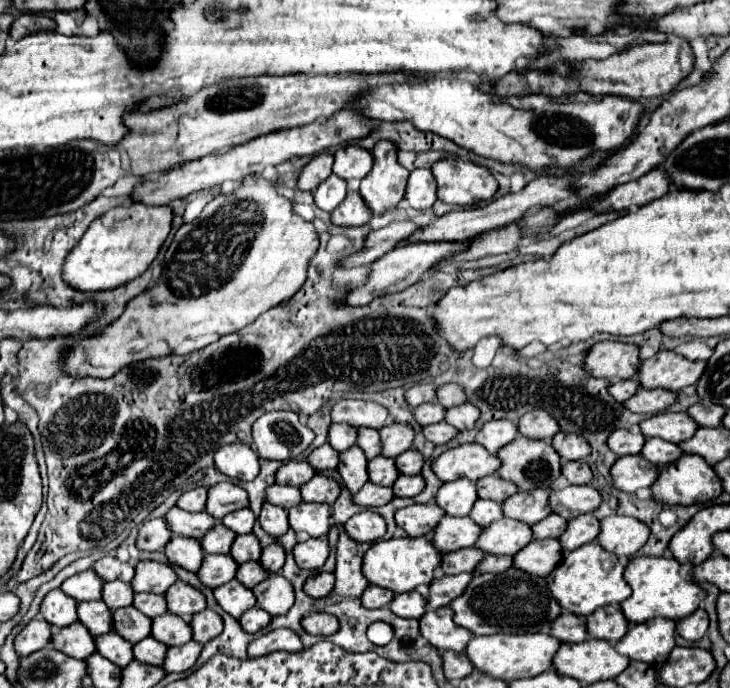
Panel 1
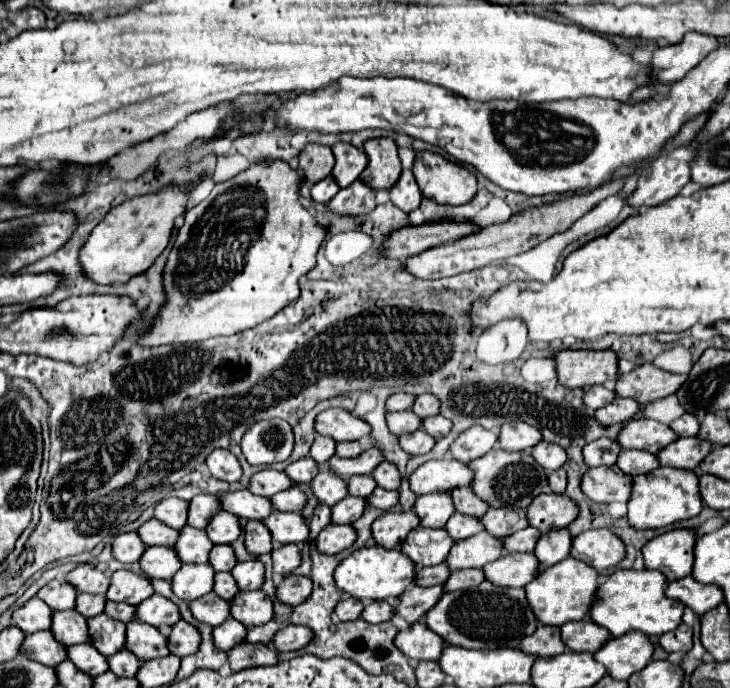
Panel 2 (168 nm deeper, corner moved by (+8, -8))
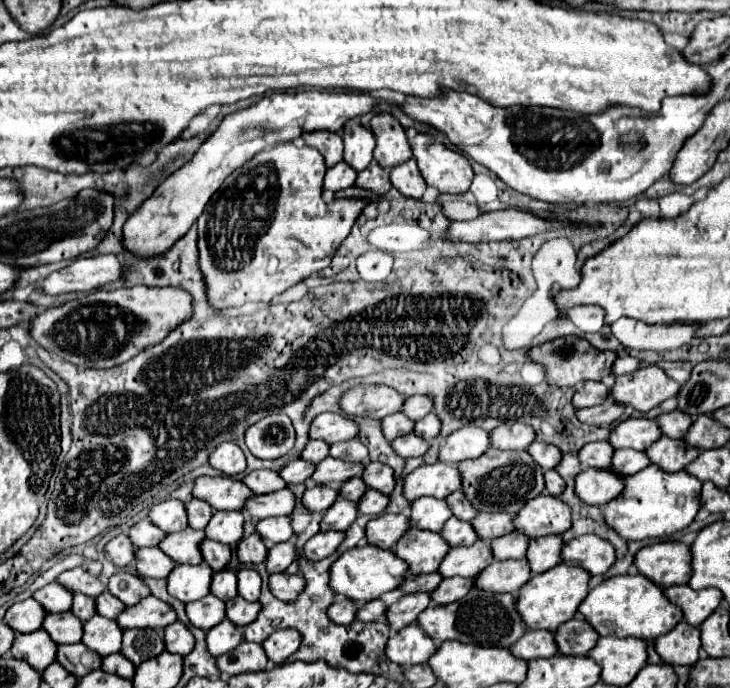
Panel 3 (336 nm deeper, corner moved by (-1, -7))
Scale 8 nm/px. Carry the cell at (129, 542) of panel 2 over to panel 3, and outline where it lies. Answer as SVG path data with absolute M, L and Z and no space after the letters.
M116 535L110 539L104 545L104 553L116 567L126 567L130 561L134 561L134 547L126 535Z

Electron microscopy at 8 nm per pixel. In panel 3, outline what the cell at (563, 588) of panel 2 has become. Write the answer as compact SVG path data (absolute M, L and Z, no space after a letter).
M556 565L540 575L534 575L518 593L516 599L516 611L520 613L522 623L528 629L546 629L556 631L562 623L570 621L572 615L578 611L578 605L588 595L588 581L590 575L582 567L570 567L570 565Z

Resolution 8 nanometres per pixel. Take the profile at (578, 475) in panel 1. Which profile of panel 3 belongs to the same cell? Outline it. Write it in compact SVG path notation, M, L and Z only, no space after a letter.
M550 469L550 471L544 473L544 483L546 483L546 493L552 495L552 497L560 497L560 493L566 487L564 485L564 479L554 469Z

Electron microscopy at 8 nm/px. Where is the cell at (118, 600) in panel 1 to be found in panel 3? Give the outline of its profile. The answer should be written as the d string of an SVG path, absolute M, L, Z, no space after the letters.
M74 593L74 601L72 601L72 609L70 609L80 621L88 621L94 613L96 613L96 605L92 597Z

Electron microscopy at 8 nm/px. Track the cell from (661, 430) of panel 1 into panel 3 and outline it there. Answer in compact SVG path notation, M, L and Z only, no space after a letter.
M640 417L640 419L626 419L626 421L618 423L610 431L608 441L612 443L614 449L630 447L636 451L644 451L646 447L650 447L660 437L662 437L662 431L654 423L654 419Z

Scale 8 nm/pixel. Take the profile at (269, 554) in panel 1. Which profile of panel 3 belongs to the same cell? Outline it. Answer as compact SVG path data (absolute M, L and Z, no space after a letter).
M242 567L236 575L238 575L238 595L242 595L246 601L256 601L260 597L260 585L262 585L260 575L246 567Z

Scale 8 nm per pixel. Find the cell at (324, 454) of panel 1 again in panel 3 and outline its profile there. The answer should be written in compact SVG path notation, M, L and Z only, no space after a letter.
M296 459L292 463L288 463L286 467L282 467L282 471L278 473L288 485L294 485L294 483L304 483L310 475L314 473L314 465L304 461L304 459Z

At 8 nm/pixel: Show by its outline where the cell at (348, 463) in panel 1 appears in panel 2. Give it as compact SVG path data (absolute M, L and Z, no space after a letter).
M327 466L321 468L321 472L313 478L311 486L319 502L327 506L335 506L339 500L347 496L347 480L341 476L335 476L335 472L331 472L331 468Z

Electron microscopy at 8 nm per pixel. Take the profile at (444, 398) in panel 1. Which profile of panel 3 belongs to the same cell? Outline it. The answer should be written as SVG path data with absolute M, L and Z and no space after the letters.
M414 395L414 397L408 397L408 399L404 401L402 413L408 415L408 419L418 421L418 419L422 419L424 415L428 415L432 409L434 409L432 399L428 399L426 395Z

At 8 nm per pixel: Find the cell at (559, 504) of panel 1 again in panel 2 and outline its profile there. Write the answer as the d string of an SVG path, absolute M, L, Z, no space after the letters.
M543 492L541 496L535 496L527 510L529 524L539 528L541 532L567 528L575 520L575 516L579 516L575 500L571 500L567 494L555 492Z

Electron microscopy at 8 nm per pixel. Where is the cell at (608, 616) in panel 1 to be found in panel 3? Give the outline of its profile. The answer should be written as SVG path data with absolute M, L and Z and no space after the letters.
M574 617L558 627L558 631L554 633L554 643L560 655L584 657L596 645L598 637L600 635L592 631L592 625L588 621Z

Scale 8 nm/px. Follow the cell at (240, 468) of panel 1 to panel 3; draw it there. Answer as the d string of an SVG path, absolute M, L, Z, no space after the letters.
M220 443L210 455L210 465L224 475L238 475L246 469L246 457L236 443Z

